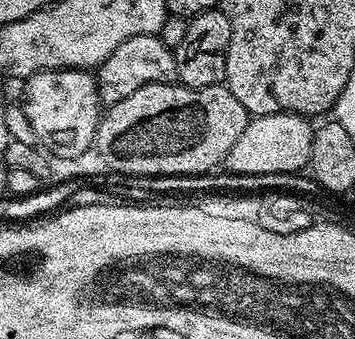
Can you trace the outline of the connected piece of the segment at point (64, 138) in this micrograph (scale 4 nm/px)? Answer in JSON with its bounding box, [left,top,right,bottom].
[23,68,103,160]

